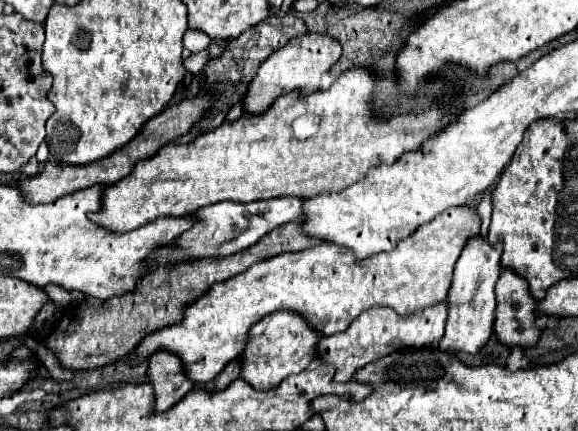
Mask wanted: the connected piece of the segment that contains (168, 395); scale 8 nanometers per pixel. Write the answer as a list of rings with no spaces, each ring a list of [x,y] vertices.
[[[158,353],[158,357],[150,357],[148,383],[154,387],[154,413],[168,411],[194,387],[190,381],[182,381],[178,357],[170,357],[170,353]]]

